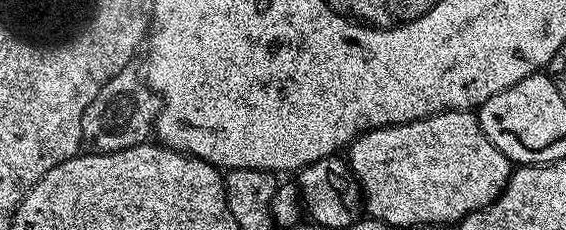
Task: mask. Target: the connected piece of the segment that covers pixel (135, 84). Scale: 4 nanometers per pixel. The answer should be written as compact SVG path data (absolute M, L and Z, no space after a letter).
M135 67L122 69L117 75L113 75L113 79L109 79L103 84L101 91L97 91L93 103L89 103L89 107L85 107L85 115L81 119L83 145L88 150L96 153L112 153L113 151L121 151L125 147L142 145L152 136L155 128L155 120L157 119L160 108L160 99L147 86L144 74L140 70L138 73Z

